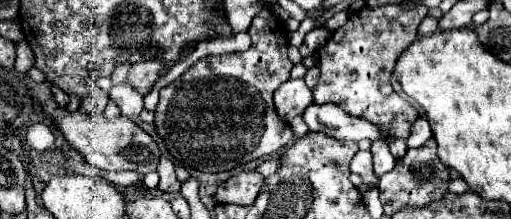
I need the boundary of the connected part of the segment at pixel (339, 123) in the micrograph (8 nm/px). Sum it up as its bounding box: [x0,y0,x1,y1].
[303,104,381,142]

